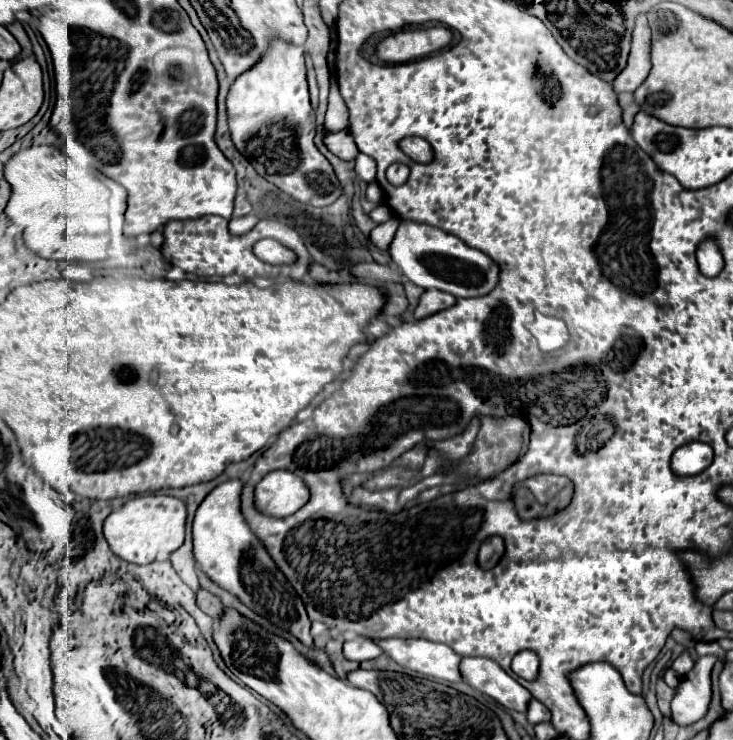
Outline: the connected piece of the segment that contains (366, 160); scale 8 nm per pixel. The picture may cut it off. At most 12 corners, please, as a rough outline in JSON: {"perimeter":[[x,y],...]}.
{"perimeter":[[357,155],[357,177],[369,183],[376,179],[376,162],[367,155]]}

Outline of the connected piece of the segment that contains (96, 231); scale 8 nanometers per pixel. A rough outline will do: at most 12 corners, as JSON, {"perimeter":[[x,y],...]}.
{"perimeter":[[57,147],[5,165],[45,259],[109,257],[109,189]]}

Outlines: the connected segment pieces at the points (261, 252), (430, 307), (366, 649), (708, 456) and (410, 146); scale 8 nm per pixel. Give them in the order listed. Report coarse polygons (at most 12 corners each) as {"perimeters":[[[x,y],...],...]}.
{"perimeters":[[[275,239],[257,241],[253,247],[269,265],[291,265],[295,255]],[[427,289],[415,309],[415,319],[443,311],[455,297]],[[367,637],[345,641],[343,655],[351,661],[377,659],[381,647]],[[691,441],[673,453],[671,469],[687,477],[713,461],[713,449]],[[405,137],[398,145],[415,162],[433,157],[431,145],[421,137]]]}

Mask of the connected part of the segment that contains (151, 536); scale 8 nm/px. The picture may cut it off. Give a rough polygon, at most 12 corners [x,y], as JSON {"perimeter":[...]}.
{"perimeter":[[145,493],[105,519],[117,557],[149,565],[183,545],[181,499]]}

